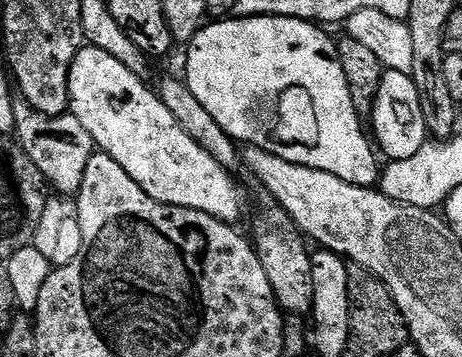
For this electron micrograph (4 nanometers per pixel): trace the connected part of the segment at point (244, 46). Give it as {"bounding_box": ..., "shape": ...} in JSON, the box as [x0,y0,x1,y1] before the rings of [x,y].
{"bounding_box":[186,16,382,189],"shape":[[[233,16],[231,19],[213,20],[211,23],[205,24],[203,29],[199,29],[192,41],[187,42],[188,74],[186,74],[186,80],[190,91],[194,91],[194,99],[198,99],[198,103],[202,103],[202,107],[206,107],[206,111],[210,111],[214,123],[218,123],[218,127],[222,127],[222,131],[226,131],[226,135],[230,135],[234,142],[241,143],[243,146],[262,147],[262,151],[270,151],[290,163],[298,163],[302,167],[314,167],[318,171],[338,175],[338,179],[366,189],[379,182],[382,169],[379,164],[376,166],[378,153],[366,132],[365,126],[364,129],[360,126],[363,125],[362,118],[356,113],[354,99],[350,99],[350,87],[346,83],[346,75],[342,72],[342,63],[336,54],[336,41],[333,38],[328,38],[324,33],[327,32],[321,26],[293,17]]]}

